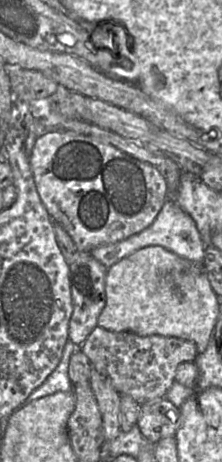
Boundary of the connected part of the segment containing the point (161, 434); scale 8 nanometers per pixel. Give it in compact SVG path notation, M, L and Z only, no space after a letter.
M166 397L153 399L141 405L137 426L143 437L153 445L163 438L175 437L180 425L180 409Z

